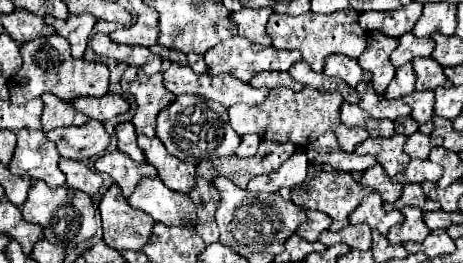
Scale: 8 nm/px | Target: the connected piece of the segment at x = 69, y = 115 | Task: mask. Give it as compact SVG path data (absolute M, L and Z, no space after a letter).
M44 94L44 112L42 112L42 128L44 132L58 128L58 126L82 126L90 118L82 112L78 112L72 102L60 100L54 94Z

